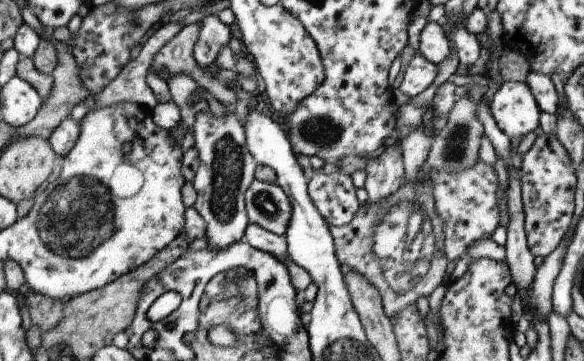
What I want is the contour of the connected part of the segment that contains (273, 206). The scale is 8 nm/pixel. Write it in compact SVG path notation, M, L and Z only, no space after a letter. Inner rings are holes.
M255 180L245 194L247 216L270 232L286 234L293 219L293 202L276 182Z

